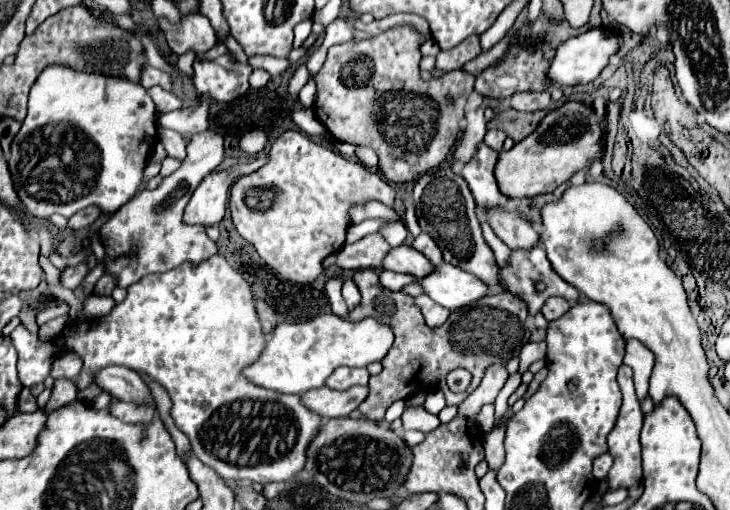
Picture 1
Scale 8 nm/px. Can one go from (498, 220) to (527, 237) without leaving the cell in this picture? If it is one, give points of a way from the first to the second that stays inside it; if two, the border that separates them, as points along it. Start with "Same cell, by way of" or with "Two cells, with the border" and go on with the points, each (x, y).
Same cell, by way of (514, 221)

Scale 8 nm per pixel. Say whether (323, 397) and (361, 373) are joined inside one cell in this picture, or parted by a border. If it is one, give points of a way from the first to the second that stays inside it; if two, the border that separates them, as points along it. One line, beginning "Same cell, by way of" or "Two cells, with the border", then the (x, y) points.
Two cells, with the border (326, 385), (329, 386), (329, 388), (333, 388), (333, 390), (342, 391), (346, 390), (347, 388), (351, 388), (351, 386), (368, 385)

